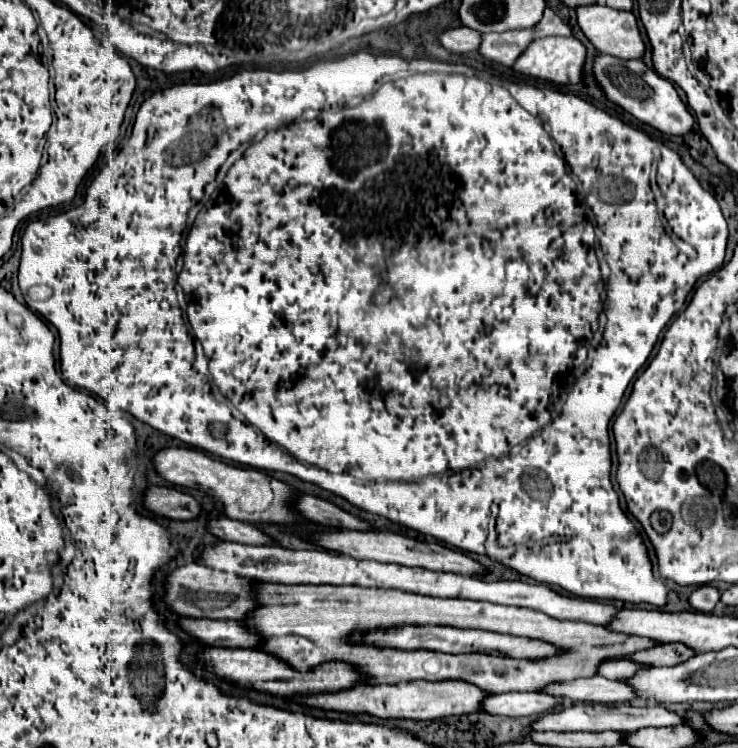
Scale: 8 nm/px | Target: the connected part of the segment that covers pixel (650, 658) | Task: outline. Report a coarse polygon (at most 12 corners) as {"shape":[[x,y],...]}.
{"shape":[[656,644],[634,656],[606,660],[630,660],[646,666],[672,666],[694,656],[684,644]]}

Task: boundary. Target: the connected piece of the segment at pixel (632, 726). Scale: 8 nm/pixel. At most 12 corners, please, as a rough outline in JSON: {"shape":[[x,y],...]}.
{"shape":[[574,704],[546,712],[530,730],[634,732],[676,726],[660,704]]}

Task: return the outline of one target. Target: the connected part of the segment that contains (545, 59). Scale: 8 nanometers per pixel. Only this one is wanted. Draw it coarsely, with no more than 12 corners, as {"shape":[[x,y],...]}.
{"shape":[[574,36],[538,38],[512,70],[554,84],[582,80]]}

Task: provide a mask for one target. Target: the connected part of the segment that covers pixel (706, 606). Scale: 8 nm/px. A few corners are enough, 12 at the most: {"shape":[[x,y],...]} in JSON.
{"shape":[[712,586],[696,588],[688,598],[698,612],[712,612],[720,592]]}

